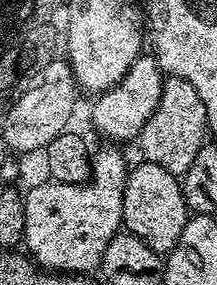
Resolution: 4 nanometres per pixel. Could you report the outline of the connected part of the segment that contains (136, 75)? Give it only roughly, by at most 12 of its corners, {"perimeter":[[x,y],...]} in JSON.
{"perimeter":[[141,55],[94,98],[108,142],[134,142],[161,99],[165,74]]}

